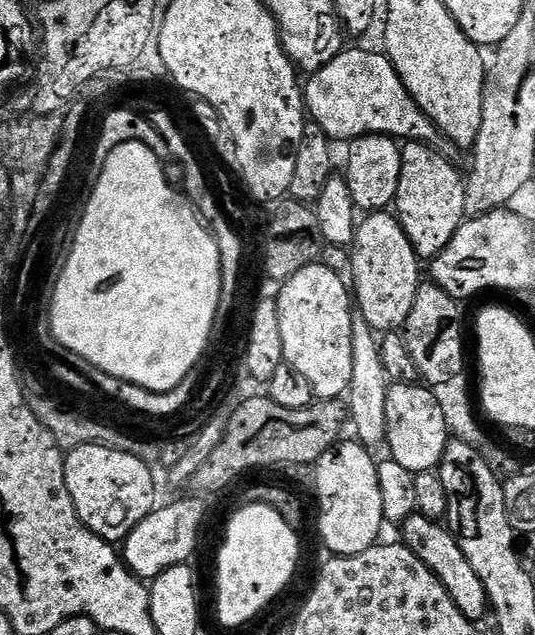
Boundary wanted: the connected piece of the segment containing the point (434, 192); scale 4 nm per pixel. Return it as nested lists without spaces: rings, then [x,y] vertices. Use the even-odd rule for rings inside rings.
[[[419,141],[407,142],[401,148],[400,155],[402,173],[398,179],[394,216],[402,231],[406,231],[406,239],[410,239],[417,257],[431,259],[446,249],[458,227],[466,220],[466,181],[462,173],[460,177],[449,158]]]

